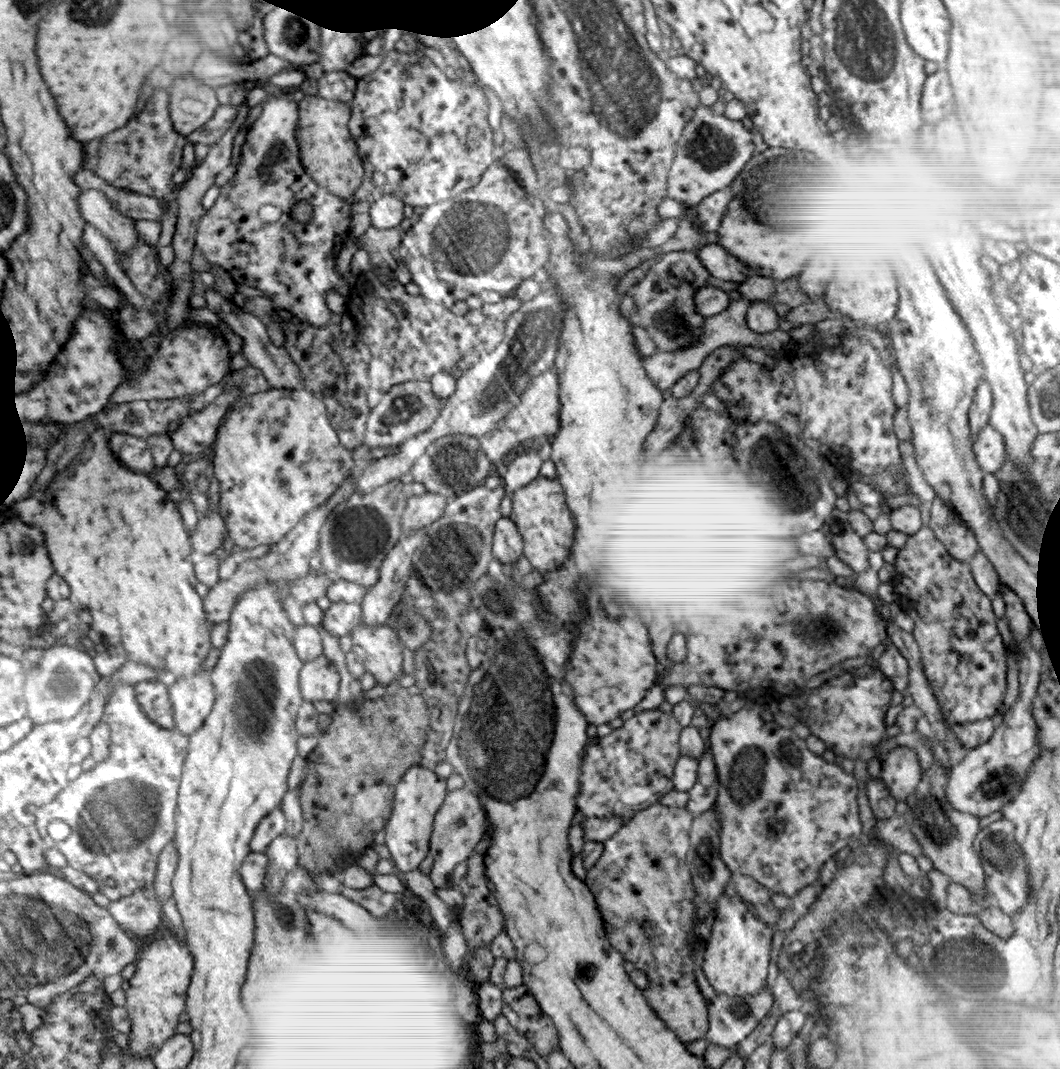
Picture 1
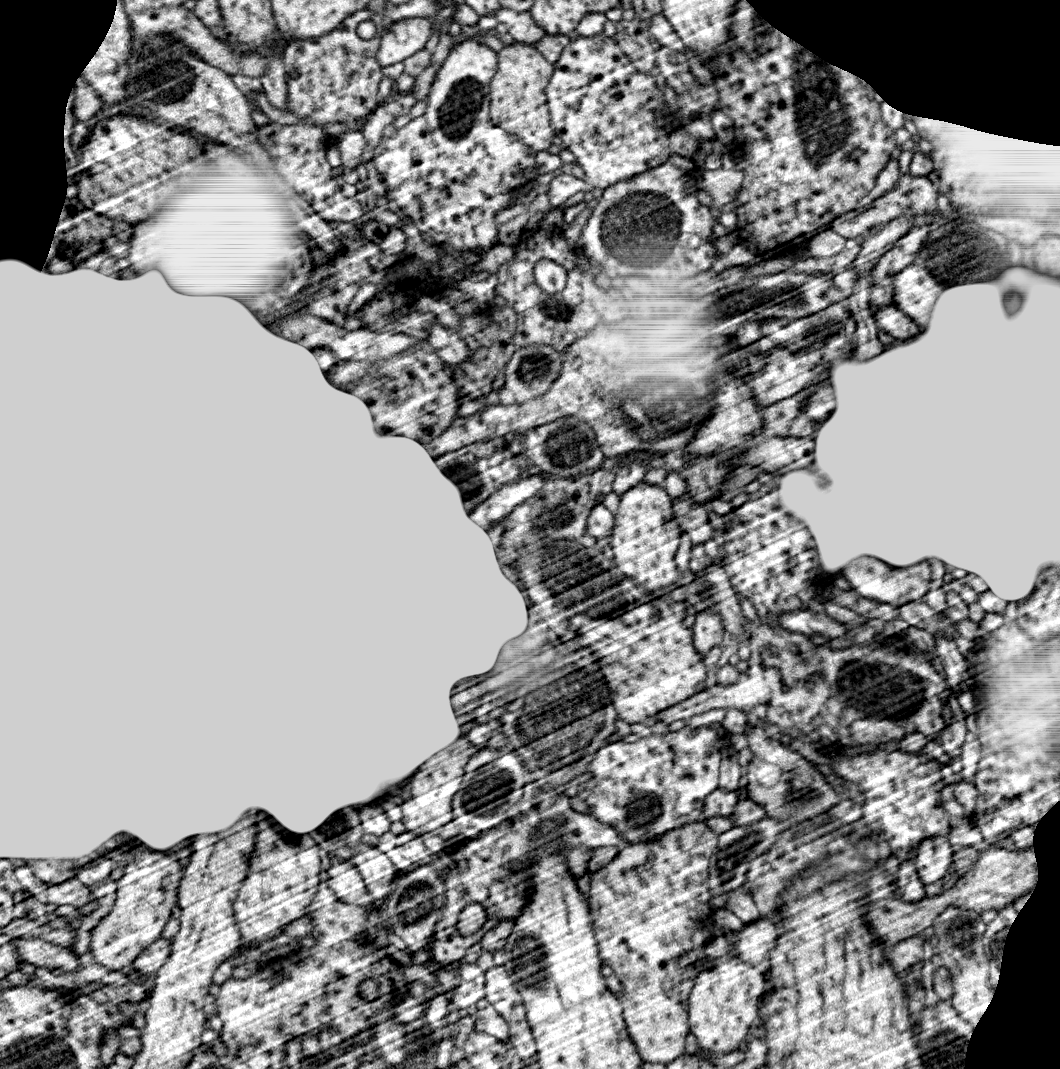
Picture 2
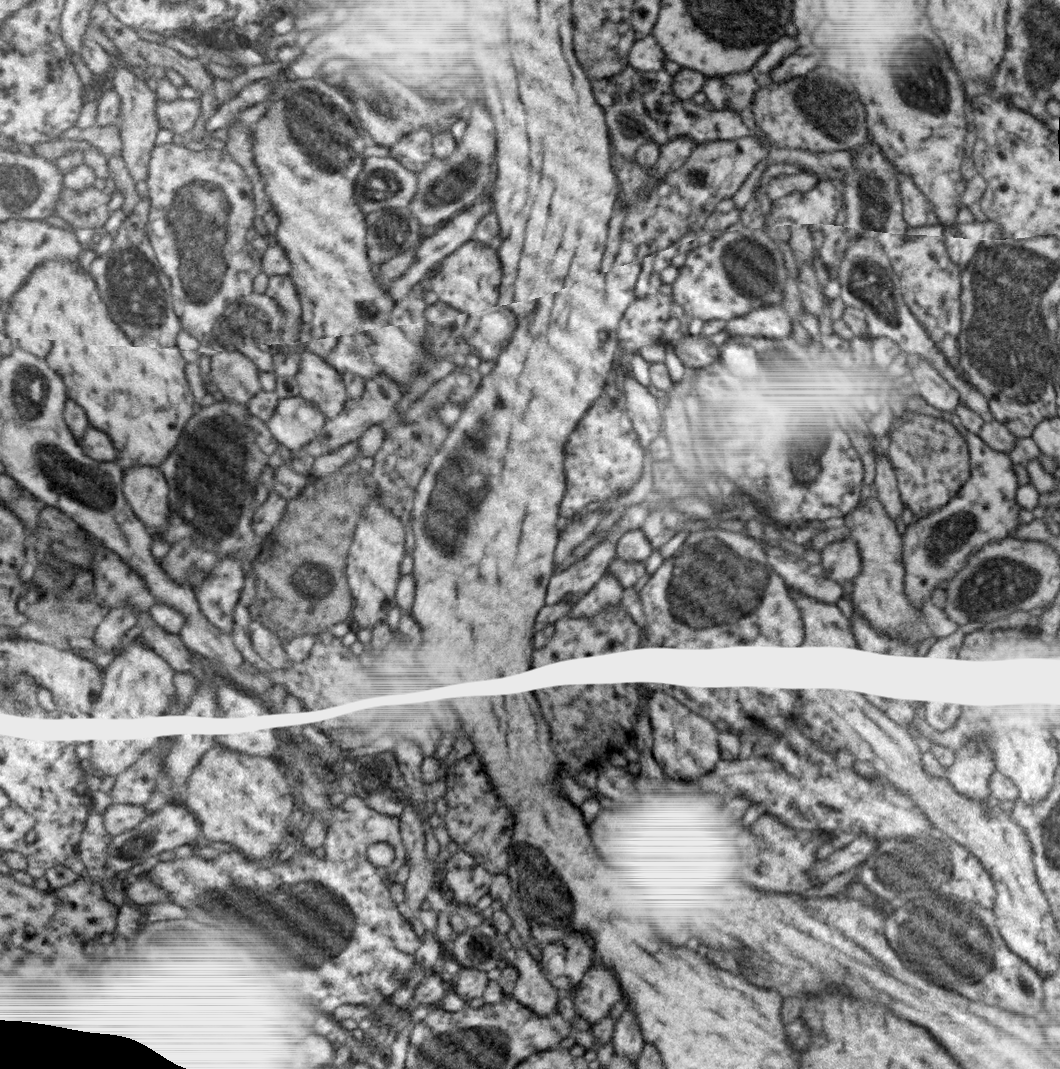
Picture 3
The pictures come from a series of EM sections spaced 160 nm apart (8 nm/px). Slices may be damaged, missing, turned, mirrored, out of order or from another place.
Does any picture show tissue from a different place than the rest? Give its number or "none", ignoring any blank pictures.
none

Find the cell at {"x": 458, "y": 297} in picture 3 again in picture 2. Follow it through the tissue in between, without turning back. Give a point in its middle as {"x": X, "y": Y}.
{"x": 647, "y": 536}

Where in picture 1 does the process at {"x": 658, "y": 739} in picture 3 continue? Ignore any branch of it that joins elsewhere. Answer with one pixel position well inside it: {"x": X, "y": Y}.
{"x": 735, "y": 958}

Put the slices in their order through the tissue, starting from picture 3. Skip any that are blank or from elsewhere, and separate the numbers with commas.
3, 1, 2

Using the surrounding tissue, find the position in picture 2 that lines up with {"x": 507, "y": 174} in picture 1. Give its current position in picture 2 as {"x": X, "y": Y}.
{"x": 687, "y": 173}

